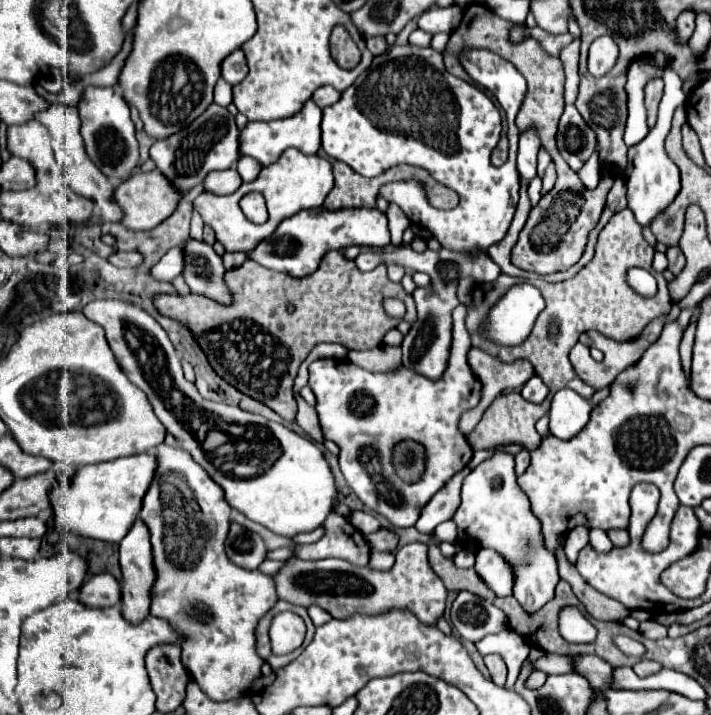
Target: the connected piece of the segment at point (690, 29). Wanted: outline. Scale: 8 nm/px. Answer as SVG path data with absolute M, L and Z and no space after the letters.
M686 10L676 20L675 33L678 43L687 43L695 29L695 13Z

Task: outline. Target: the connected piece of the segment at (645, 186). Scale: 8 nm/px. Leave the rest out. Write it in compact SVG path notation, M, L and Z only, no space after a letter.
M670 66L664 68L662 80L664 80L666 86L664 86L664 96L662 96L660 108L658 108L656 126L650 128L648 136L642 142L638 142L636 146L632 146L628 150L628 168L624 172L624 180L626 180L626 186L628 186L628 208L634 212L636 222L642 224L642 226L648 226L652 222L652 218L660 210L664 210L676 198L676 194L680 190L680 170L668 158L668 154L664 150L664 138L670 132L672 114L674 114L676 106L684 104L686 96L682 92L682 80L680 80L680 76Z

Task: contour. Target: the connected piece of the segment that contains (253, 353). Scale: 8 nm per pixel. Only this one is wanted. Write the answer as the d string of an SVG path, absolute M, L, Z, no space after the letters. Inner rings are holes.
M330 250L318 270L304 278L294 278L288 274L272 272L252 260L246 260L242 266L232 268L224 274L224 282L232 294L232 302L222 306L220 302L214 302L212 298L206 298L202 294L188 294L188 296L156 296L154 304L156 308L184 324L190 326L190 330L196 334L202 350L206 352L210 364L218 374L236 386L240 392L250 394L252 398L258 398L262 404L270 406L274 412L278 412L286 420L294 420L296 416L296 400L292 396L292 384L296 378L296 372L300 364L306 360L310 350L320 342L336 342L342 344L348 350L370 350L382 342L382 336L386 330L396 328L402 320L400 318L388 318L382 310L382 298L396 296L404 300L406 304L406 316L404 320L414 324L416 322L416 308L410 294L404 292L402 284L396 284L388 278L386 266L376 266L372 272L360 272L353 260L347 259L341 251ZM292 302L296 306L294 314L286 312L286 304Z

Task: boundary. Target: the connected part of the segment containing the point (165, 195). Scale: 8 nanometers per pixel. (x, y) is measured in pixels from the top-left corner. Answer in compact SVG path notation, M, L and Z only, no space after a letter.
M136 170L114 192L114 202L118 202L118 206L122 206L122 212L124 212L120 224L126 230L152 230L154 226L158 226L162 220L166 220L174 212L178 200L180 200L178 192L158 170L152 170L152 172Z

